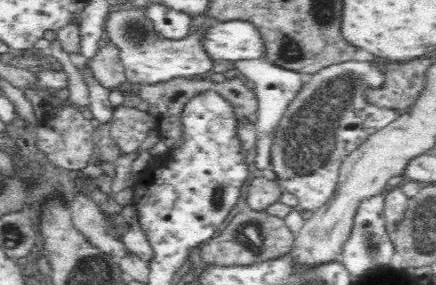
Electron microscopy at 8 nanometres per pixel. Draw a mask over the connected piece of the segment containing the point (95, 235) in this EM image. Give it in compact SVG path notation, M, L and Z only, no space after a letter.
M78 193L68 207L74 230L102 253L120 257L125 245L108 234L100 207L83 193Z

